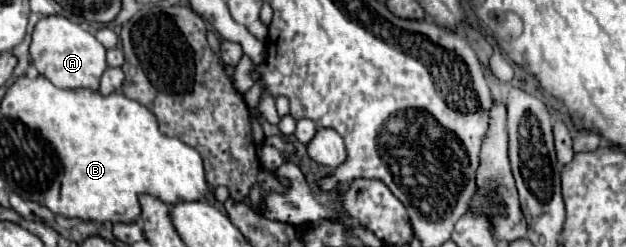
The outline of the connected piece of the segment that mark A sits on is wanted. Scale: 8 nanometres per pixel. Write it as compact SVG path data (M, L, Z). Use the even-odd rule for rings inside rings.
M45 16L35 24L31 38L31 62L41 76L59 88L99 88L99 76L107 70L105 48L99 40L65 16Z

